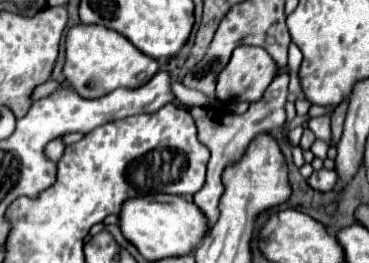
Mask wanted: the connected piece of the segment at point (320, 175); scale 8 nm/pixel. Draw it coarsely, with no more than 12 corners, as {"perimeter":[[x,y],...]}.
{"perimeter":[[314,171],[308,183],[316,191],[332,191],[338,183],[336,171]]}

